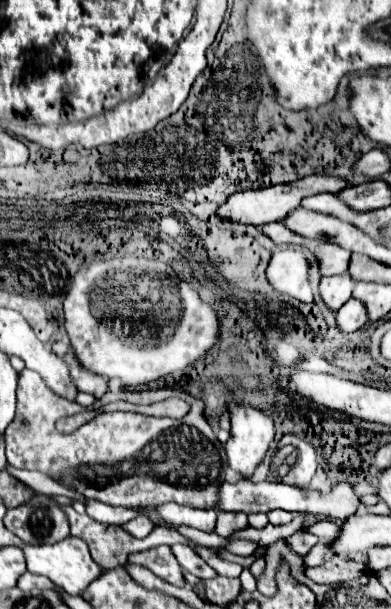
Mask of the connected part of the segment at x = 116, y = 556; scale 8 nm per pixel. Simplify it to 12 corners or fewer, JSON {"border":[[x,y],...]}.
{"border":[[72,506],[70,534],[86,540],[102,574],[128,554],[186,538],[168,528],[134,538],[122,526],[96,522]]}

